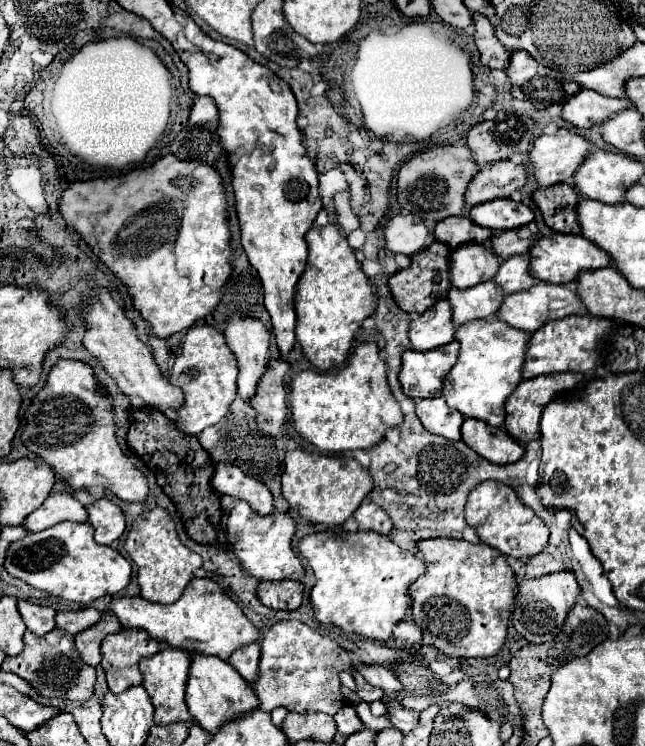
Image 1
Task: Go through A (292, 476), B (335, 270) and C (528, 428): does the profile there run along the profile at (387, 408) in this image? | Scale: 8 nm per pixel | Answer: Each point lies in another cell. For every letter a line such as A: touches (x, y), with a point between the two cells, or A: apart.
A: touches (325, 453)
B: touches (338, 367)
C: apart

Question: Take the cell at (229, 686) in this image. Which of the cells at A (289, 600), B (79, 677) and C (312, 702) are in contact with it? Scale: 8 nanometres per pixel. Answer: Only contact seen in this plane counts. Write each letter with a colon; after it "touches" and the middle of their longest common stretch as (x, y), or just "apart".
A: apart
B: apart
C: touches (255, 694)

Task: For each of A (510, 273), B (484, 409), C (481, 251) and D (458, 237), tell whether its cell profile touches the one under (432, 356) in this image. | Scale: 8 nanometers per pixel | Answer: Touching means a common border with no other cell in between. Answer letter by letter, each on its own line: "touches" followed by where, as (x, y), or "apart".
A: apart
B: touches (451, 366)
C: apart
D: apart

